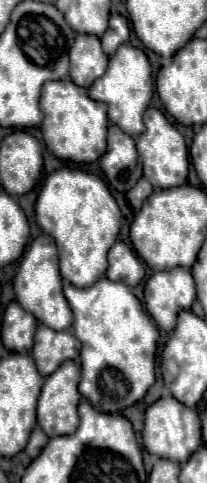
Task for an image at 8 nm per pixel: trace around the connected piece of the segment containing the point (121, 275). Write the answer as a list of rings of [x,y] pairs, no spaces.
[[[117,240],[113,248],[109,250],[107,278],[129,284],[129,286],[137,286],[143,280],[143,276],[145,276],[145,270],[139,258],[135,256],[135,252],[125,242]]]

